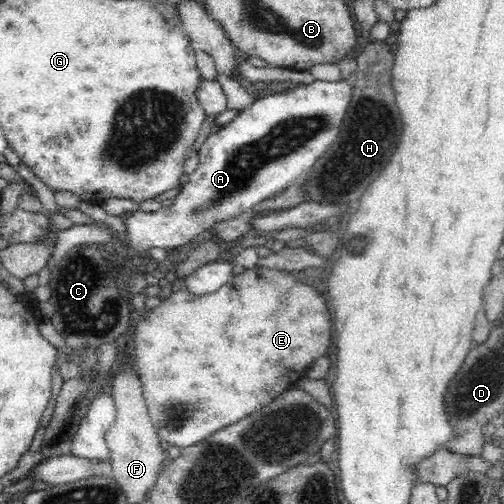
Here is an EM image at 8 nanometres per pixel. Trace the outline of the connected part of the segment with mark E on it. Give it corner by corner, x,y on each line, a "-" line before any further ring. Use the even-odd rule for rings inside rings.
254,267
246,270
244,274
234,275
228,284
213,293
197,298
186,290
178,290
170,298
166,298
146,320
137,322
137,328
134,332
136,334
134,336
136,357
132,365
136,369
143,386
143,398
147,404
147,412
151,422
159,438
166,440
169,446
178,446
182,449
194,446
217,430
238,422
248,414
257,412
262,406
268,406
270,402
278,399
278,396
281,396
283,392
286,392
294,383
304,377
306,368
316,358
326,355
328,346
330,346
332,318
330,318
330,312
328,312
324,300
318,296
318,292
312,286
306,286
306,284
298,282
296,278
292,278
290,272
278,272
278,270
270,270
267,267

